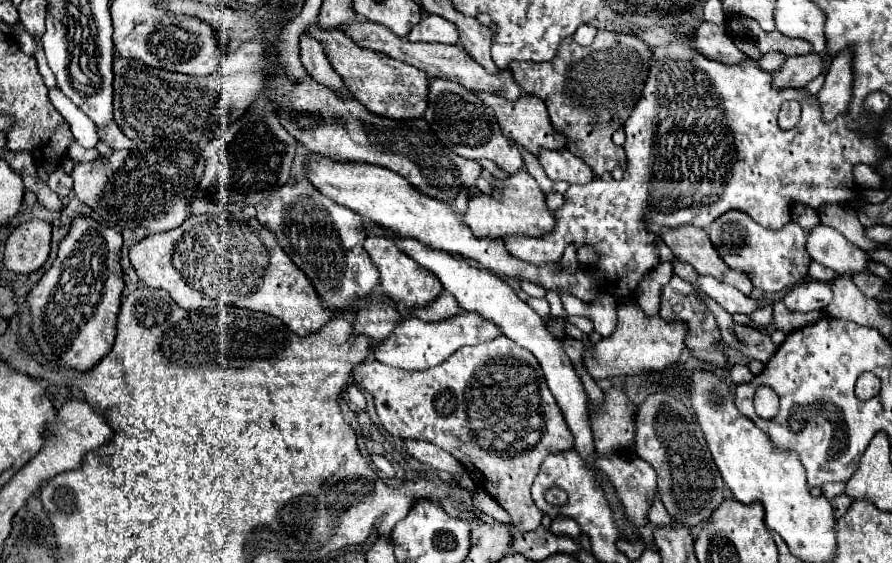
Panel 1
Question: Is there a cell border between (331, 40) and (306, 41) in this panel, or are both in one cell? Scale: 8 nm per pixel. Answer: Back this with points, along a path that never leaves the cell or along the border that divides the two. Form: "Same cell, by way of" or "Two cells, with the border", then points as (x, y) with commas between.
Two cells, with the border (305, 32), (312, 39), (316, 39), (316, 41), (322, 44), (332, 69), (342, 78), (344, 85), (351, 93), (351, 98)

